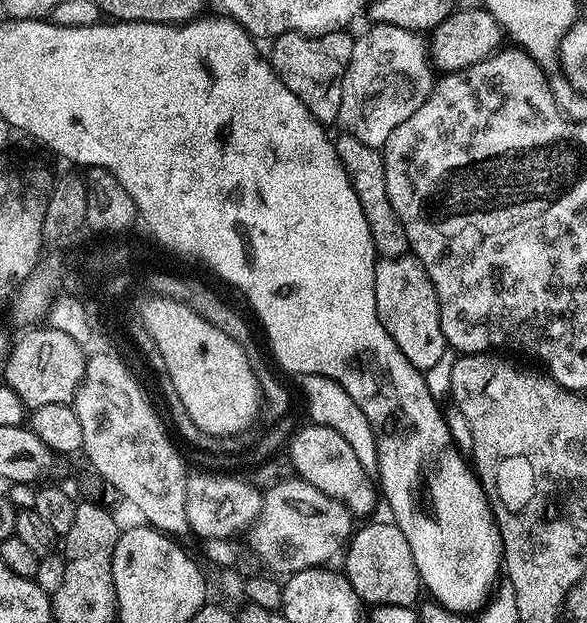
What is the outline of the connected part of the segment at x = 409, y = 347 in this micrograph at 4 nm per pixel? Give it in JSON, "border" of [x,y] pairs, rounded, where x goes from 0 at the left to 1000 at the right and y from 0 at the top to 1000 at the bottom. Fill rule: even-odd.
{"border":[[[702,408],[675,414],[651,414],[637,427],[641,459],[641,498],[654,530],[681,555],[688,575],[716,594],[743,587],[763,554],[756,530],[750,530],[750,498],[743,465],[722,433],[722,427]]]}

